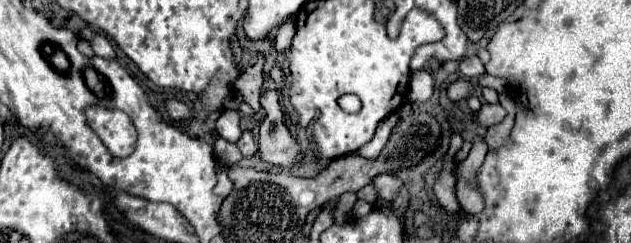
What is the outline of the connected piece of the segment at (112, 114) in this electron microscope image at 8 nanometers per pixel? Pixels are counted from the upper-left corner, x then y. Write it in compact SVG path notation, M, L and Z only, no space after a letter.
M89 107L87 121L105 147L117 157L127 157L135 149L137 131L131 118L122 111Z

